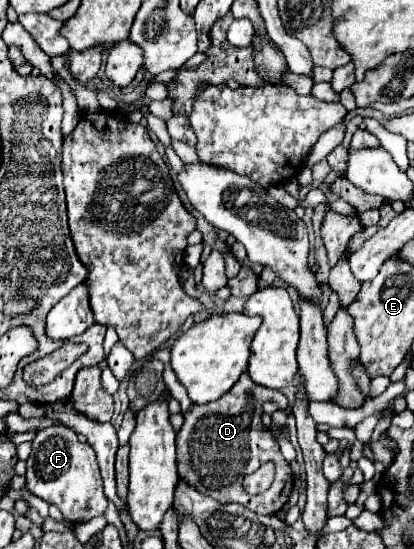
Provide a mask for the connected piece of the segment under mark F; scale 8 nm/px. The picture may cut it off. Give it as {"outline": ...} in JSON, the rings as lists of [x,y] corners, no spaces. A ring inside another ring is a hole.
{"outline":[[[65,424],[43,428],[33,440],[33,452],[27,458],[27,488],[49,504],[55,504],[71,522],[87,522],[101,516],[107,508],[103,480],[95,460],[95,450],[79,442],[77,432]]]}

